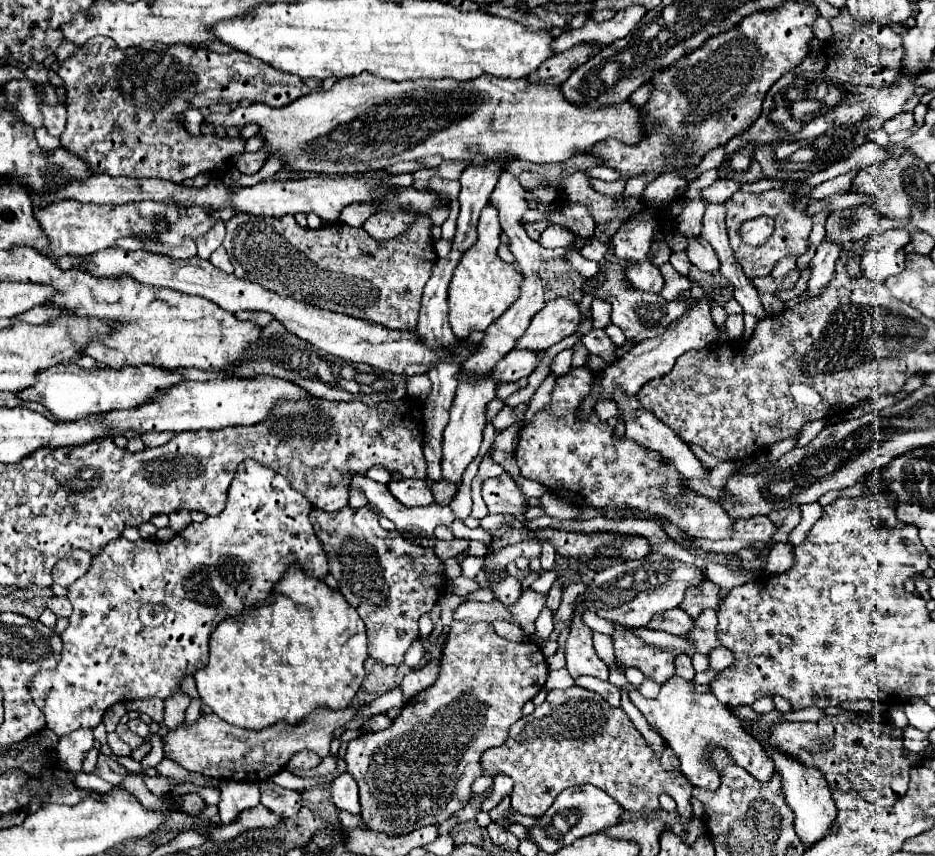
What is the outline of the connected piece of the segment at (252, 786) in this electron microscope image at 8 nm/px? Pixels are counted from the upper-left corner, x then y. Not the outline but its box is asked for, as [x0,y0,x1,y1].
[219,781,259,821]

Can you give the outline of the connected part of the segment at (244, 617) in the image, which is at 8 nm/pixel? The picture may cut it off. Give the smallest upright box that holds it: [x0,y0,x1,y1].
[195,565,367,731]

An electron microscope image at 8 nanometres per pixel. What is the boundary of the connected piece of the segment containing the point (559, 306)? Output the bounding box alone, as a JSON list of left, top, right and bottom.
[513,299,581,351]

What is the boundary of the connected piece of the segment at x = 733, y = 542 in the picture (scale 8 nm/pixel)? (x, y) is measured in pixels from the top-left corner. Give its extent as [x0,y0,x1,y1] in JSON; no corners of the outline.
[693,515,777,553]

